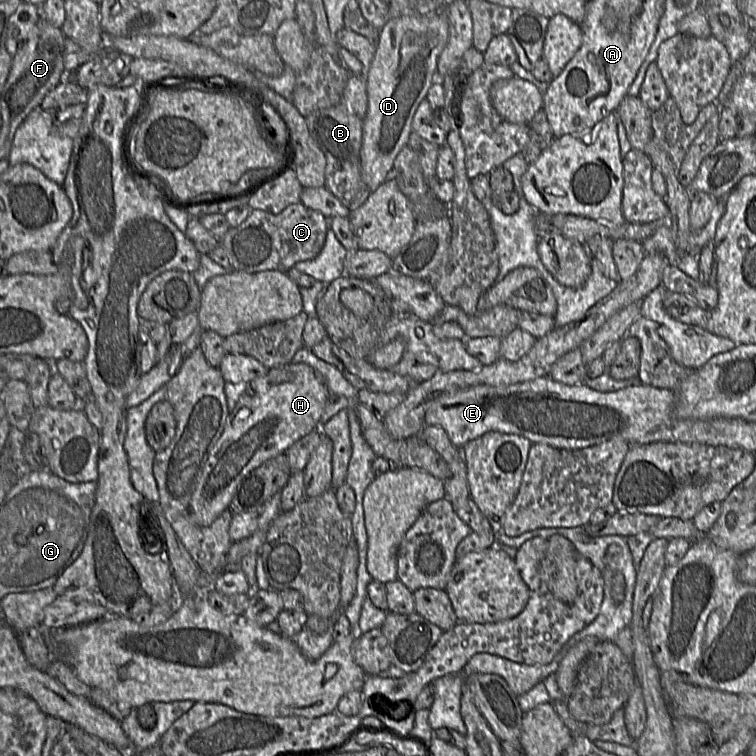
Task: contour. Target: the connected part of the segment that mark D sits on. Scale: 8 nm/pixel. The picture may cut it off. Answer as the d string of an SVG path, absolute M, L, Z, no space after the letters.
M446 6L425 16L390 18L380 30L376 52L366 73L368 108L361 148L362 177L371 192L385 182L396 156L408 145L414 114L432 84L439 80L437 63L448 38Z

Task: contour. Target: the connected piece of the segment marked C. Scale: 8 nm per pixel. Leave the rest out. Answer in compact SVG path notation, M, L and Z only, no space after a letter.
M302 203L292 204L281 213L274 215L262 210L252 210L246 220L235 228L230 228L221 240L220 245L226 250L231 267L234 270L255 273L266 270L287 272L301 261L312 260L322 251L326 234L329 229L329 220L319 211L307 208Z

